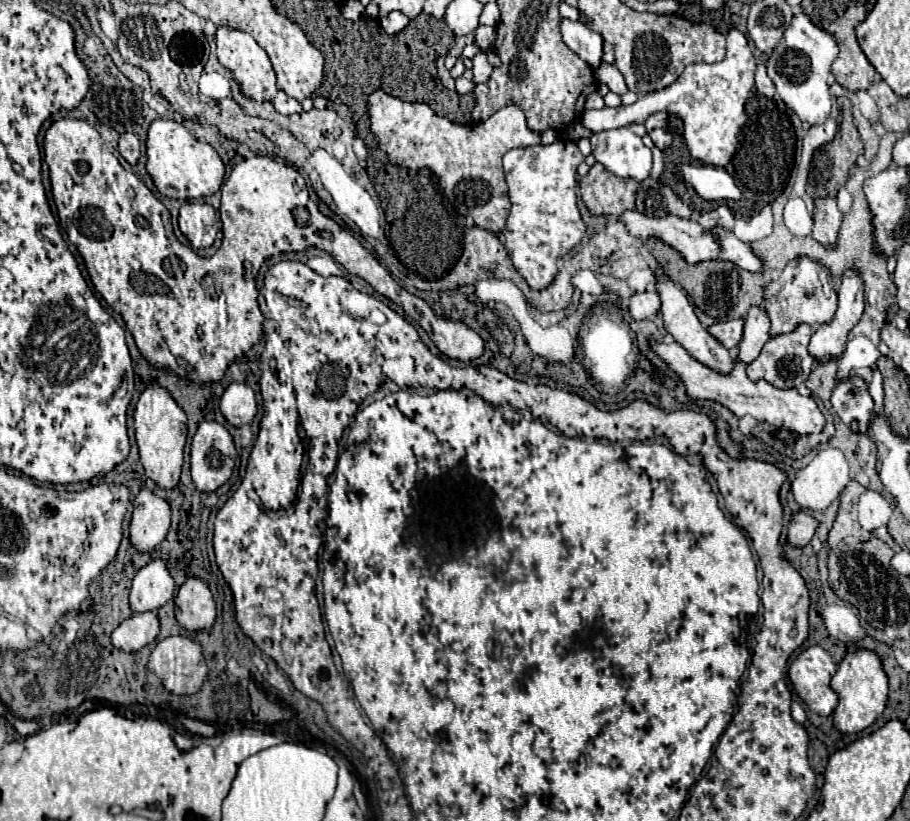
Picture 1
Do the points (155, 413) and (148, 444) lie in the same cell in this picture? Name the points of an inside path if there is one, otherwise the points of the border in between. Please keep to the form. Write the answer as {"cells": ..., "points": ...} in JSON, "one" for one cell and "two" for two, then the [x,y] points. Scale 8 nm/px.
{"cells":"one","points":[[154,428]]}

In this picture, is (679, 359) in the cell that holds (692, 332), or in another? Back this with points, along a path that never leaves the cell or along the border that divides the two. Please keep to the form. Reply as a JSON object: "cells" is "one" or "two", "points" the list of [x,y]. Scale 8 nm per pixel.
{"cells":"two","points":[[676,341],[695,360],[705,364],[705,366],[709,366],[714,371],[728,374],[733,369],[734,361]]}

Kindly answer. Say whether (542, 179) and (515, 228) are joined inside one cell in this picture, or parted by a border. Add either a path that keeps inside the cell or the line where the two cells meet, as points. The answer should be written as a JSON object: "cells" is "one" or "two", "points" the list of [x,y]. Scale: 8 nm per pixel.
{"cells":"one","points":[[516,224]]}

